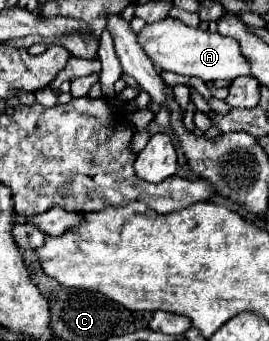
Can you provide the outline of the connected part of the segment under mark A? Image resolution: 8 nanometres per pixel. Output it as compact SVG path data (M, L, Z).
M167 17L159 23L145 25L137 33L137 41L151 59L153 65L159 65L163 71L173 71L187 77L199 77L205 83L217 79L229 79L249 75L247 59L239 53L239 43L235 39L223 37L219 33L207 33L201 29L193 29L179 19Z

